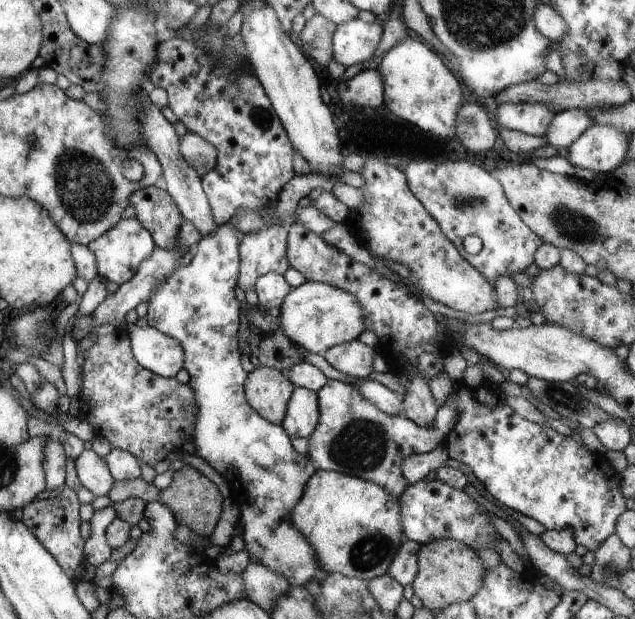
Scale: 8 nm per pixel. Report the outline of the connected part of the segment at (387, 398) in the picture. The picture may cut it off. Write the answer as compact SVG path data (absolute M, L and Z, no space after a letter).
M367 378L357 381L353 386L358 388L366 399L377 405L387 415L399 416L401 414L404 416L405 399L401 394L395 393L385 385L370 381Z

